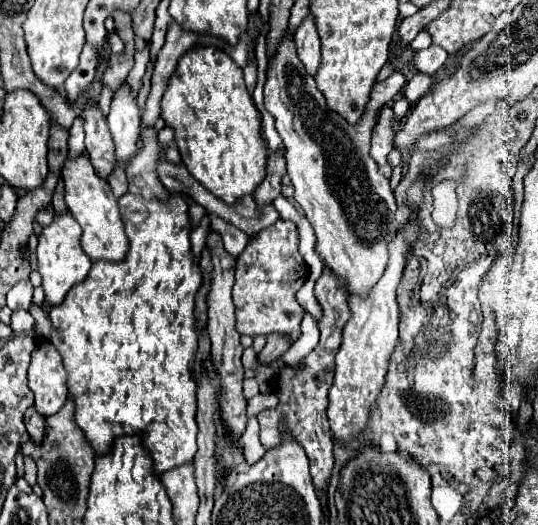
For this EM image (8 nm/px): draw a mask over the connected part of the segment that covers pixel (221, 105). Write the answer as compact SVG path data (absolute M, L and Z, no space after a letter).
M213 47L191 49L179 59L179 65L173 77L169 79L167 91L161 99L161 117L169 127L175 129L175 143L179 147L187 171L223 203L237 205L241 197L251 195L257 185L265 179L269 151L267 141L263 137L261 113L255 107L251 93L247 91L243 69L235 65L235 61L225 51Z

